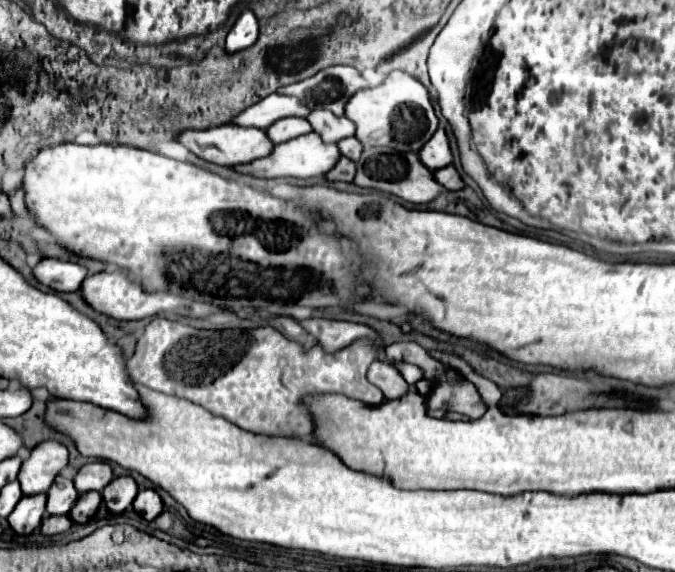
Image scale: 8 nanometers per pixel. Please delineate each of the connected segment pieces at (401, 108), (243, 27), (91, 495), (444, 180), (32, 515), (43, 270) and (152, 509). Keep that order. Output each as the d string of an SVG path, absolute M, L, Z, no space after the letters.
M394 70L384 84L358 90L346 106L346 118L356 124L356 138L364 146L392 146L394 150L418 152L438 128L438 118L428 90L410 74Z
M242 10L236 24L232 26L232 30L228 32L228 38L226 38L226 50L232 54L232 52L238 52L238 50L244 50L248 46L252 46L258 38L258 20L254 16L252 10Z
M88 492L88 494L80 494L80 502L76 502L76 506L70 510L70 518L76 524L86 524L94 512L98 510L102 502L102 496L98 492Z
M446 166L444 170L436 170L436 180L446 186L446 190L462 190L464 188L464 180L460 178L460 174L456 172L454 166Z
M36 494L36 496L24 496L18 504L16 510L8 516L8 524L16 534L32 534L40 524L42 518L46 516L46 494Z
M44 258L34 266L34 276L44 286L50 286L58 292L74 292L82 286L88 270L70 260L58 260L58 258Z
M152 488L140 490L134 500L134 510L140 512L142 518L146 518L146 520L154 520L162 512L162 500L160 500L158 492Z

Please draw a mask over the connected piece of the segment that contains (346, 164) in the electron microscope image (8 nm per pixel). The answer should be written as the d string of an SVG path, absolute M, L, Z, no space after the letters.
M346 156L340 158L340 162L328 172L328 180L334 182L334 180L342 180L342 182L352 182L356 176L356 162L348 160Z

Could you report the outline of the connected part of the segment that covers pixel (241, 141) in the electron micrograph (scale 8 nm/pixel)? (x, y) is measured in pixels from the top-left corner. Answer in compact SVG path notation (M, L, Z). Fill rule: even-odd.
M224 124L224 126L216 126L216 128L208 128L208 130L188 130L182 132L178 136L178 142L184 144L188 150L192 150L196 156L214 162L214 164L222 164L222 166L240 166L240 164L250 164L258 158L266 158L272 154L274 150L274 142L268 138L266 130L260 128L242 128L242 126L234 126L234 124Z

